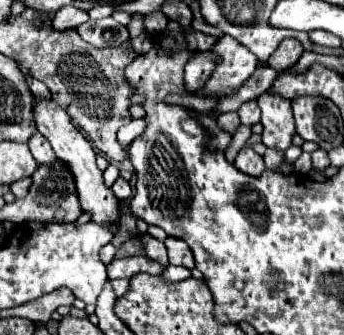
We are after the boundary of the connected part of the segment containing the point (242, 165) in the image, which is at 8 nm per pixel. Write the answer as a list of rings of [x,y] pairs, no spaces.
[[[244,147],[244,149],[238,151],[238,157],[236,157],[236,161],[234,161],[234,167],[236,167],[238,171],[246,173],[246,175],[252,175],[252,177],[262,175],[264,169],[266,169],[262,157],[260,157],[254,149],[250,149],[250,147]]]

